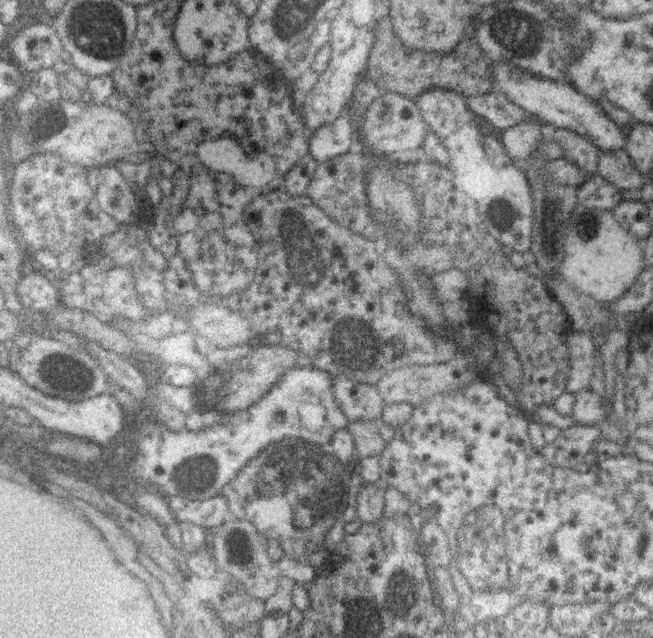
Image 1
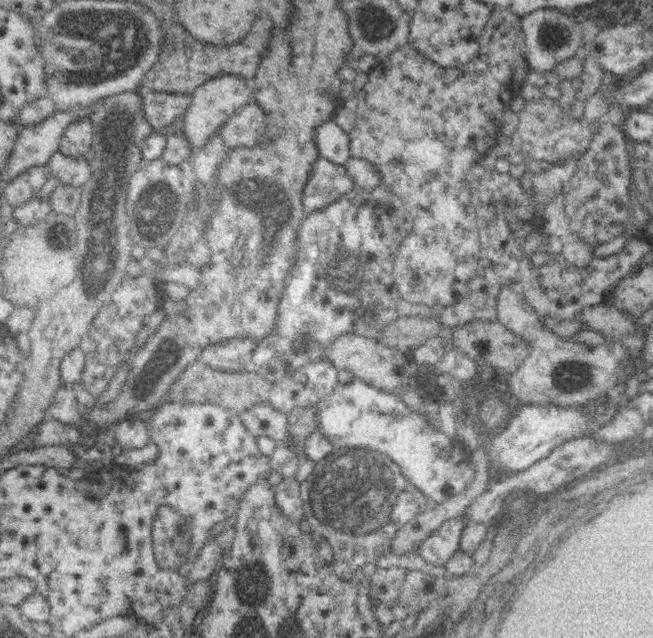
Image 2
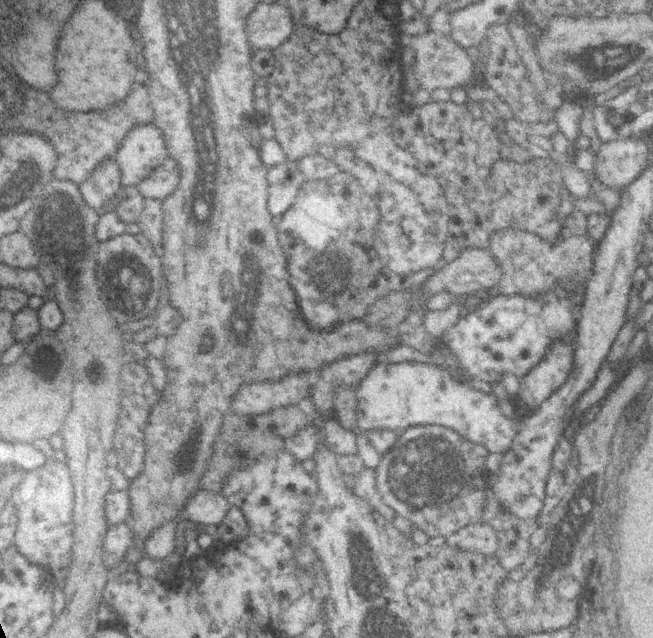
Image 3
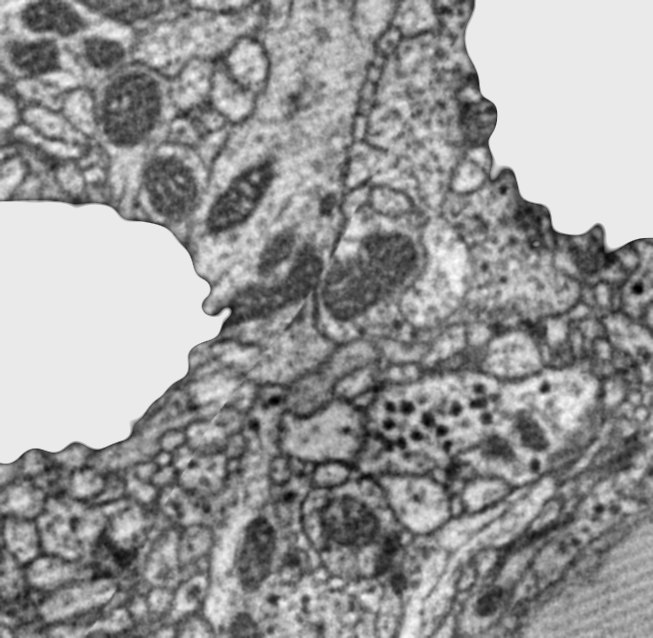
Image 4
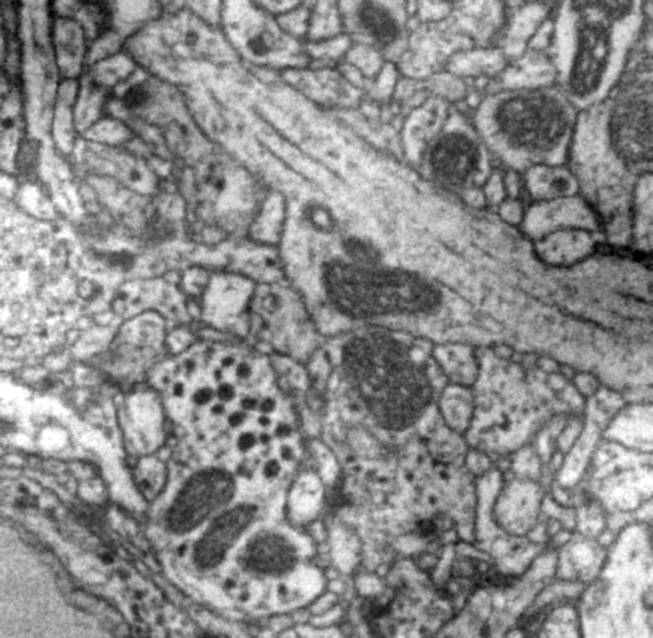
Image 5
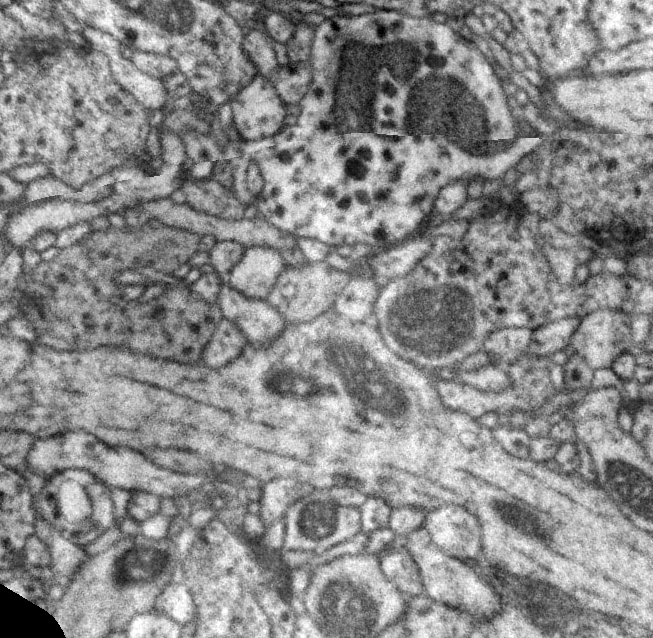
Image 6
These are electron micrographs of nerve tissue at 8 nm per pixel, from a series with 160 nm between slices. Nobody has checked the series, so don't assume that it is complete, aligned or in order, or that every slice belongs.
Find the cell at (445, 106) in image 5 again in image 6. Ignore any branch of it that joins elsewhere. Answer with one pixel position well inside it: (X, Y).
(276, 496)

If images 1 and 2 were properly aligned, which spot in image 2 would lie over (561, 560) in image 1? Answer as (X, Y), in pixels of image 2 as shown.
(91, 560)

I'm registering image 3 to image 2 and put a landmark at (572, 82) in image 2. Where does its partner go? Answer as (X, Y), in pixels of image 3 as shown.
(455, 3)

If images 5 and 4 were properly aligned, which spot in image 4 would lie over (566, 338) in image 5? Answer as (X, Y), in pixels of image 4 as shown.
(349, 62)

